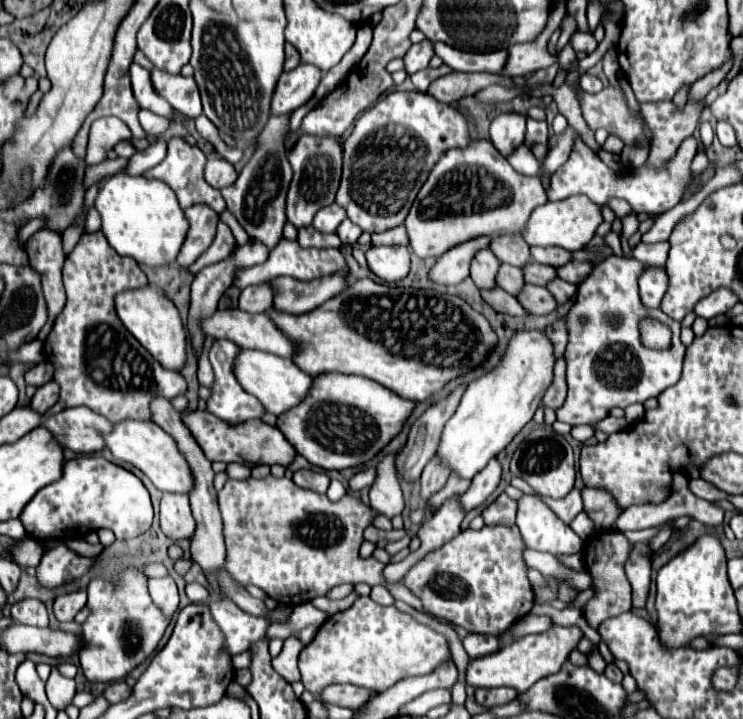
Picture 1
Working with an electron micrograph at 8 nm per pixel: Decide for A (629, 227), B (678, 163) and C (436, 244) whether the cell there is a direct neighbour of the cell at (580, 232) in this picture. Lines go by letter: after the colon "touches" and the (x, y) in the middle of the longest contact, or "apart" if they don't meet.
A: apart
B: touches (576, 195)
C: touches (530, 214)

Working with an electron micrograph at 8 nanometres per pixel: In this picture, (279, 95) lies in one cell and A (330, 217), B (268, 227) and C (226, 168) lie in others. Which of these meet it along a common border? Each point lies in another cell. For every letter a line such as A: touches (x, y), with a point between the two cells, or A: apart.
A: apart
B: touches (280, 115)
C: apart

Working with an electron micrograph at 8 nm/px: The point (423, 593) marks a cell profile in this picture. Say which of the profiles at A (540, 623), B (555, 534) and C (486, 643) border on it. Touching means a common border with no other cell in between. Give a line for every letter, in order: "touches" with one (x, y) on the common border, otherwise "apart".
A: touches (518, 621)
B: touches (520, 534)
C: touches (484, 633)

